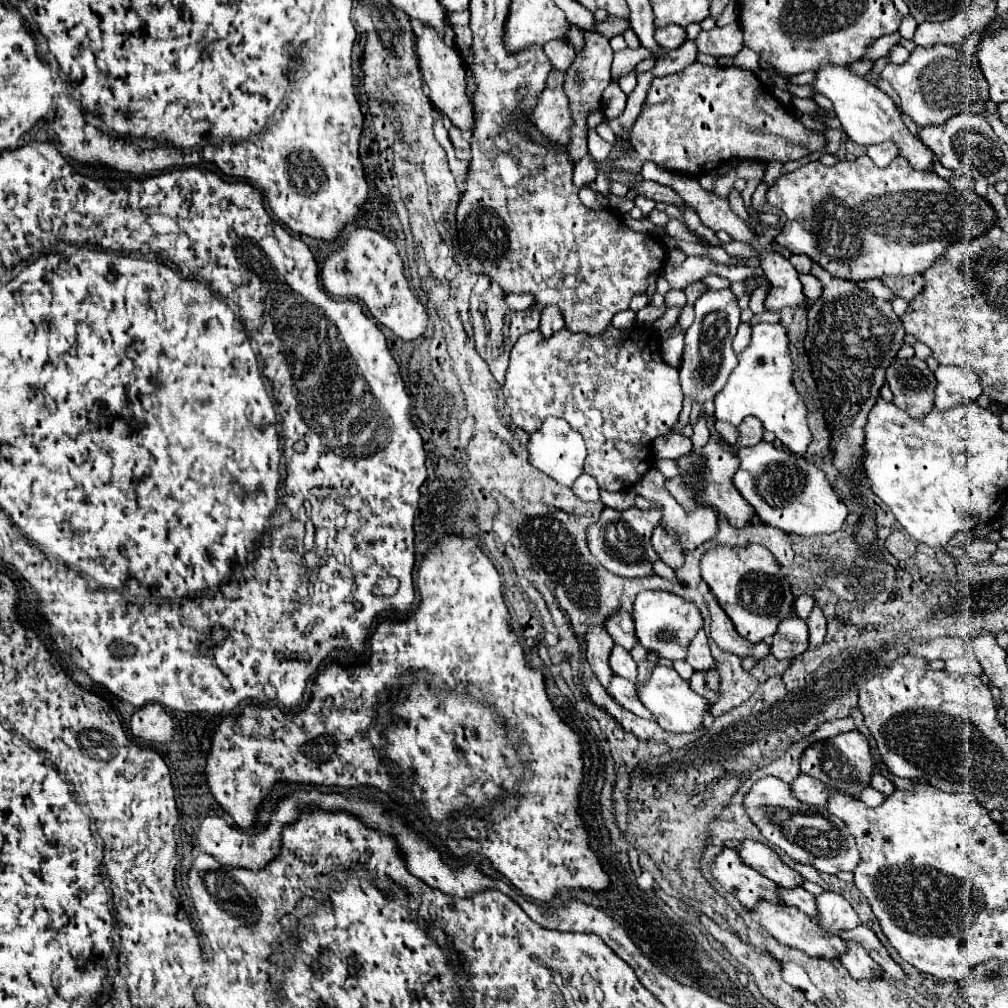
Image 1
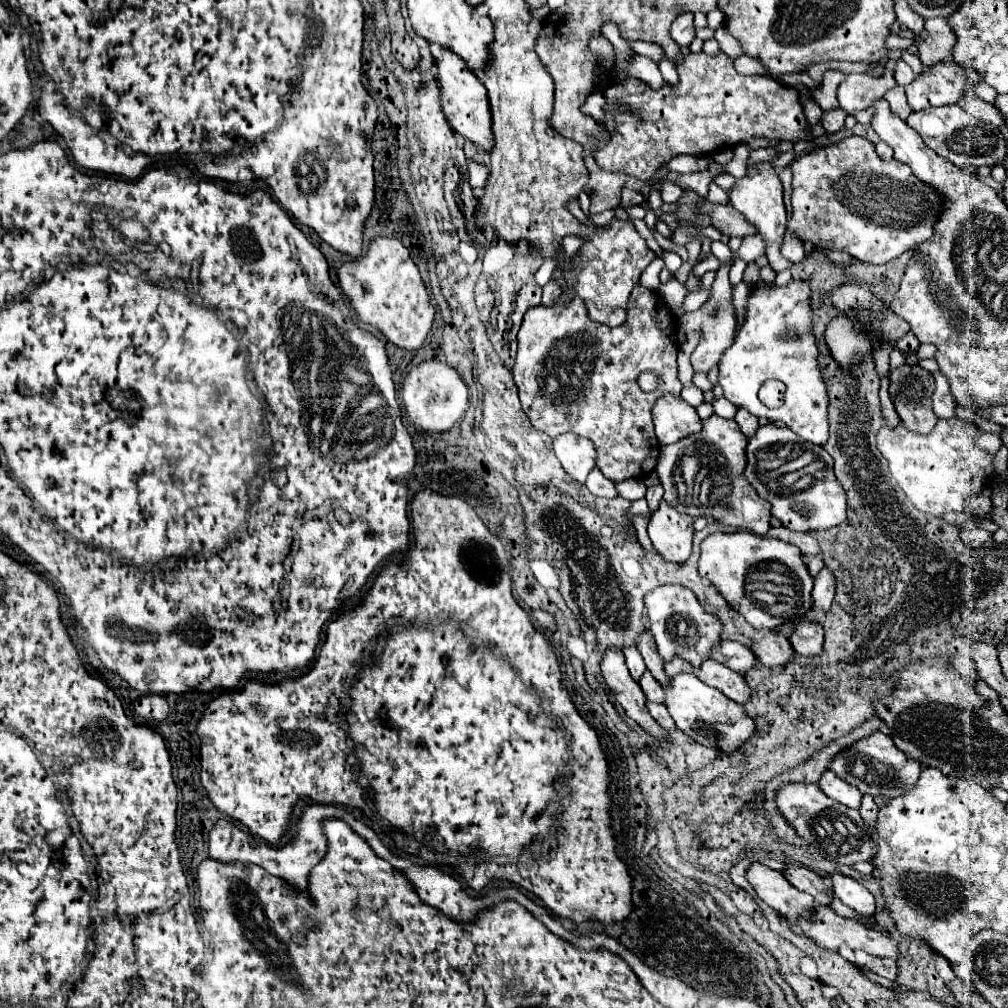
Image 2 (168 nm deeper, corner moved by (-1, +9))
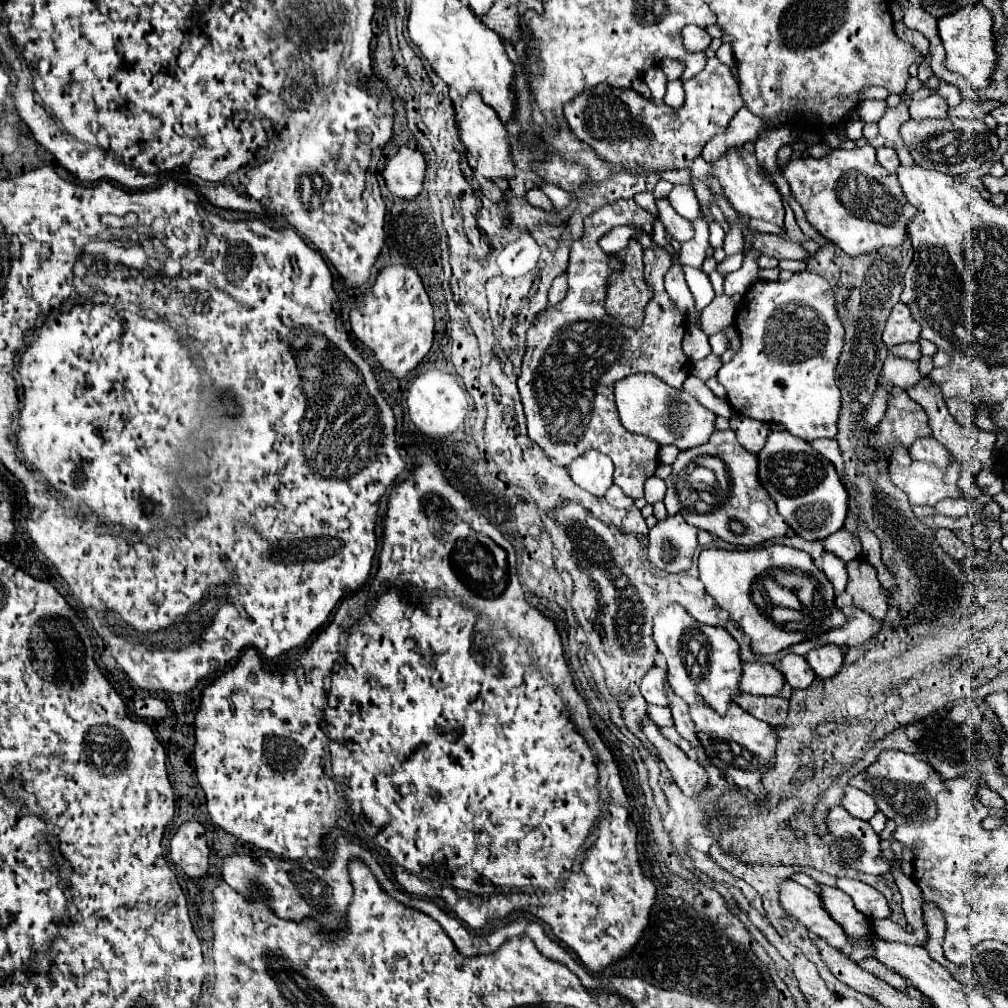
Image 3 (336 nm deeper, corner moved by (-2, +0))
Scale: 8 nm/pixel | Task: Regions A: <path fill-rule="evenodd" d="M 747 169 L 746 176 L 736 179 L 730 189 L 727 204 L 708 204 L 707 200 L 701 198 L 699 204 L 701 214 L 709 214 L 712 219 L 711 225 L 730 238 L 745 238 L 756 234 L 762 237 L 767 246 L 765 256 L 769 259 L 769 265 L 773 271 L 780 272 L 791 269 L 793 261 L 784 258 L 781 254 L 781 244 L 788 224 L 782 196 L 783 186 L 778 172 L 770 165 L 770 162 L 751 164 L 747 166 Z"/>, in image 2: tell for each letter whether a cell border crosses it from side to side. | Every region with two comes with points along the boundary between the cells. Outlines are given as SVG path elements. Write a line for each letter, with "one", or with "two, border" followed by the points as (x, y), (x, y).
A: two, border (727, 203), (736, 208), (755, 228), (757, 233)

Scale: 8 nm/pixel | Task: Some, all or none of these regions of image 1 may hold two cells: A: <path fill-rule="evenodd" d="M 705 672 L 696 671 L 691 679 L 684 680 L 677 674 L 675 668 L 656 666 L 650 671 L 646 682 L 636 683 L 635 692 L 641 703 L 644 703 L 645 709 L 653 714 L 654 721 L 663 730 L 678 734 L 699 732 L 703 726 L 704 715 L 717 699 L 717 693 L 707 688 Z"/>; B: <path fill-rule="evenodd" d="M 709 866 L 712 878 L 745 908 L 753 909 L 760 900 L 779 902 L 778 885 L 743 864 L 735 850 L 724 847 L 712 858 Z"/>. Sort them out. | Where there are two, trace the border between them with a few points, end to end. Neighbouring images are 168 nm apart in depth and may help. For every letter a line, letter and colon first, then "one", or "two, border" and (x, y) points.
A: two, border (688, 680), (689, 686), (710, 704)
B: one

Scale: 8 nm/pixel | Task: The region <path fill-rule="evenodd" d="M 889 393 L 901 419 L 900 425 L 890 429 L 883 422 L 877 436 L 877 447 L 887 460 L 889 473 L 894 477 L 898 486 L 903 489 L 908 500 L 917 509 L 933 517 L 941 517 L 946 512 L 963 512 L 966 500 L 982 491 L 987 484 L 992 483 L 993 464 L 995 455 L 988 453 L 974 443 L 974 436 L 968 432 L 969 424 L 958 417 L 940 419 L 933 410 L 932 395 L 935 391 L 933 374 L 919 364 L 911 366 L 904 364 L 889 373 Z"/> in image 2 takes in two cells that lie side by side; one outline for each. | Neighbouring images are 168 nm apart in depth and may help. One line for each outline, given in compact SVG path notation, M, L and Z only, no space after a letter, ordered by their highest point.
M904 364L891 371L889 379L889 393L902 424L919 436L931 433L938 421L933 410L933 374L919 364Z
M958 417L950 420L938 418L931 433L926 436L919 436L919 433L908 431L902 422L894 429L890 429L888 424L883 422L877 436L878 450L886 458L889 473L908 496L908 500L924 513L942 518L946 512L963 512L966 500L982 491L987 484L992 483L992 460L994 460L995 455L990 455L974 443L974 436L968 432L968 427L969 424Z

